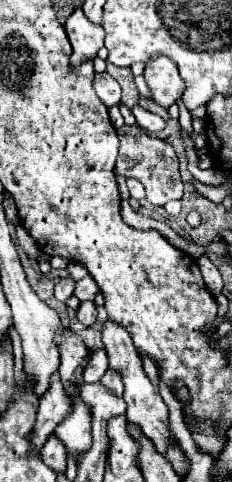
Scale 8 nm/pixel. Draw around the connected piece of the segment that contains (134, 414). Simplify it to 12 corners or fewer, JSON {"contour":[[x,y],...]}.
{"contour":[[107,320],[109,368],[123,378],[127,420],[165,456],[167,406],[119,324]]}

